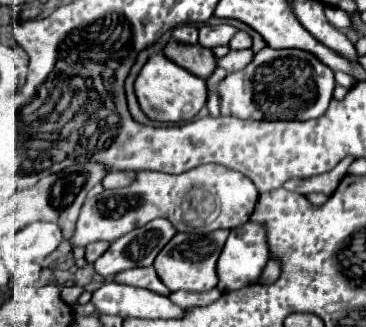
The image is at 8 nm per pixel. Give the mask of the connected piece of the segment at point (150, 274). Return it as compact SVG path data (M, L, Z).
M132 268L132 270L124 270L120 274L114 276L114 280L118 284L128 284L128 286L138 286L138 288L146 288L152 292L158 292L162 296L168 296L170 290L162 284L162 280L158 278L156 270L150 268Z

